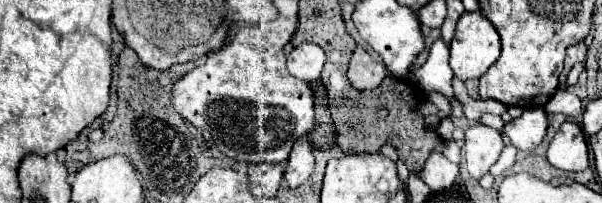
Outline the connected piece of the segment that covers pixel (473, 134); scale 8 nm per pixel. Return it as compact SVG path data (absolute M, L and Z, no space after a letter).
M474 124L466 130L464 140L464 162L466 170L472 178L482 178L490 166L496 164L500 152L504 148L502 132L486 126L486 124Z

